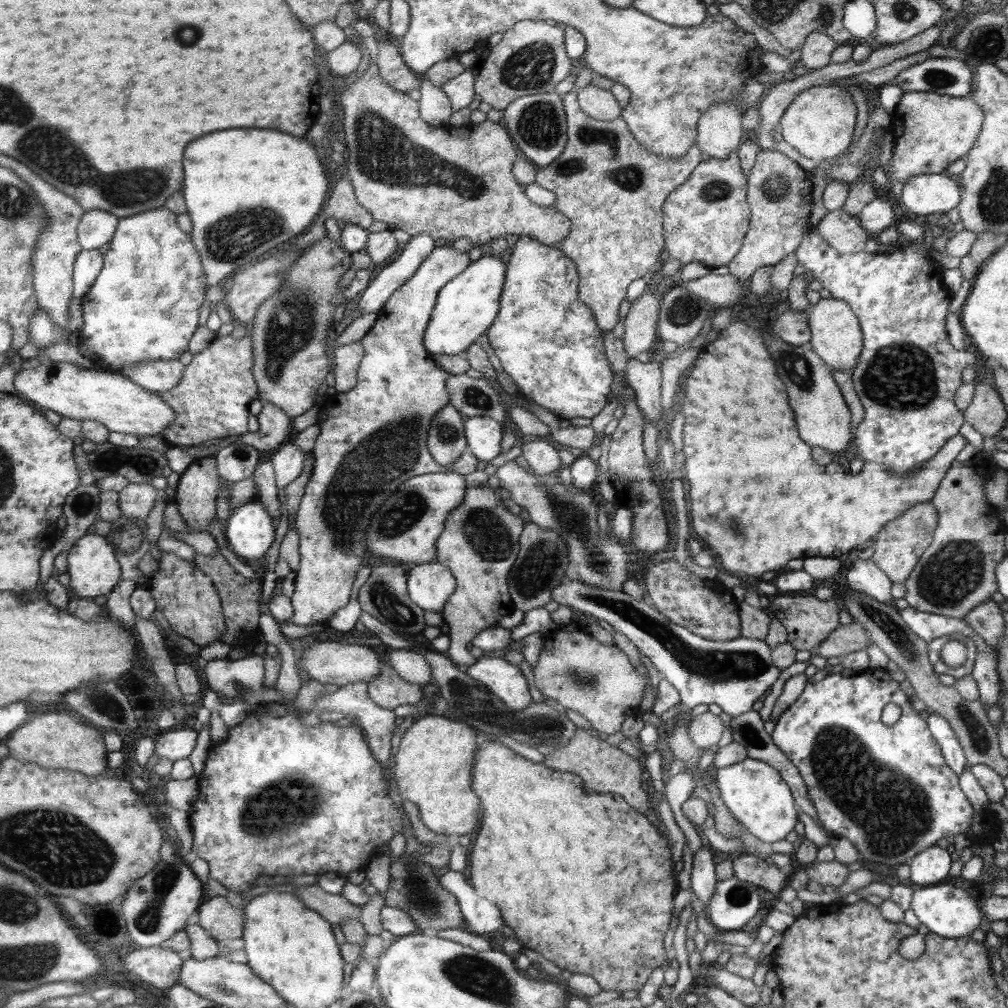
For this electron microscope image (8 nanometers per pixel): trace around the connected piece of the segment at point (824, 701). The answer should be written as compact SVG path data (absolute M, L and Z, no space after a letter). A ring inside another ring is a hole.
M868 668L866 670L844 674L830 673L819 682L808 681L804 690L800 693L800 696L788 707L786 712L780 714L776 721L774 731L771 734L771 740L790 762L800 770L802 779L808 788L808 795L810 795L811 802L814 803L816 813L818 814L824 830L830 835L841 836L842 838L850 840L850 842L854 844L854 847L858 849L861 856L866 858L866 860L872 860L872 862L878 862L878 864L888 864L888 866L894 864L900 865L901 863L908 863L914 855L926 850L926 847L937 844L940 838L946 838L946 836L970 834L977 839L991 838L991 836L994 838L996 836L999 826L995 814L991 813L988 816L980 816L974 812L966 795L959 786L958 776L947 766L939 744L936 743L930 729L928 729L927 722L912 708L909 697L900 689L899 682L894 681L894 679L890 677L886 668L874 670ZM889 702L898 704L902 709L899 720L892 726L884 725L884 723L880 721L880 714L884 706Z

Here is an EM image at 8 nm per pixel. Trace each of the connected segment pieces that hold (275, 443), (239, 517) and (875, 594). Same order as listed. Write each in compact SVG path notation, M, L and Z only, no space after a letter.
M260 400L262 403L262 411L257 415L259 422L258 432L252 435L245 435L238 437L238 444L248 444L248 446L254 447L256 450L275 450L281 445L284 445L287 440L292 440L292 419L284 413L278 406L275 406L268 400Z
M256 500L236 508L227 520L224 534L231 550L248 563L265 556L275 540L276 526Z
M857 558L848 571L846 580L850 588L868 594L886 606L895 607L891 593L893 582L872 562L872 558Z

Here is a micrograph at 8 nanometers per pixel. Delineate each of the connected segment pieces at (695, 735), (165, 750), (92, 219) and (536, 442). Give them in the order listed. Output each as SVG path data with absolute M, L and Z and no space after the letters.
M710 711L689 718L688 734L693 746L698 749L708 749L718 744L724 731L725 725L720 717Z
M194 728L174 729L155 737L154 760L165 759L172 762L188 758L196 744L198 732Z
M88 210L80 219L77 237L81 250L99 250L114 236L119 218L104 210Z
M544 438L525 439L520 447L522 449L520 459L528 462L534 474L538 476L557 473L565 466L561 462L559 451Z

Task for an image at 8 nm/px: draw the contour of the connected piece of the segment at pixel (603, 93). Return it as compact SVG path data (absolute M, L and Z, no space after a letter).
M589 83L583 88L575 88L578 104L584 113L599 121L611 121L620 117L622 106L610 90Z

